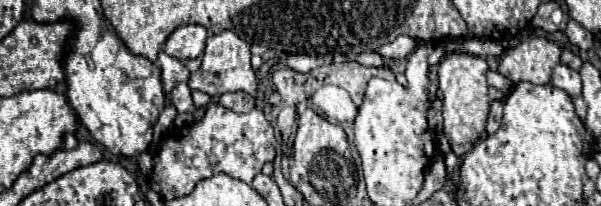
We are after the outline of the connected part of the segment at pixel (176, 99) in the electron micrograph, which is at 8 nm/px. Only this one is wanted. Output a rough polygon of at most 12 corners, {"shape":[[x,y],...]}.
{"shape":[[180,82],[168,94],[178,112],[194,112],[190,88]]}

